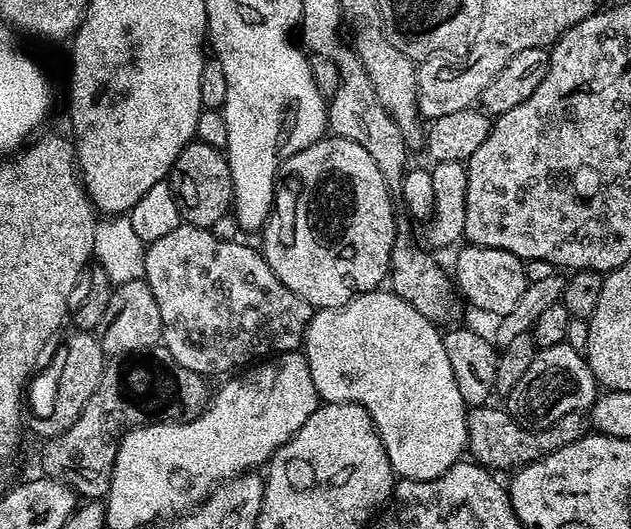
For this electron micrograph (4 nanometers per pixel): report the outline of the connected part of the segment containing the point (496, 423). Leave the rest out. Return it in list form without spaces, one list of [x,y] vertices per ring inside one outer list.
[[[487,403],[471,408],[466,414],[469,456],[491,471],[517,471],[523,465],[544,459],[544,455],[552,455],[552,451],[560,451],[560,447],[568,447],[568,443],[576,443],[576,439],[588,433],[588,417],[582,411],[569,413],[556,419],[556,423],[533,429],[514,420],[505,408],[493,409],[492,406]]]

